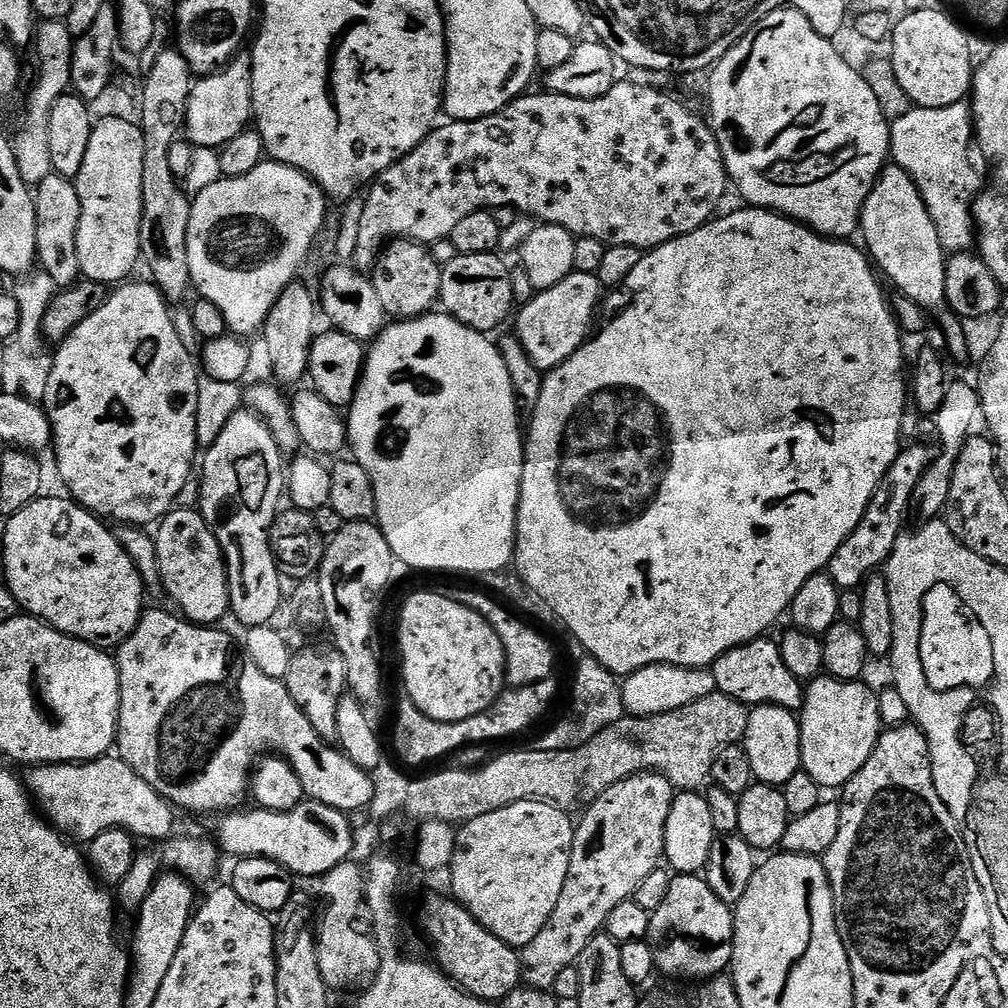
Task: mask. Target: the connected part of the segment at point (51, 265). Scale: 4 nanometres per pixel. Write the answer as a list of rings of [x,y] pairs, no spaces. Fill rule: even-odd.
[[[48,176],[34,188],[36,201],[36,258],[39,267],[58,286],[69,286],[81,279],[78,262],[78,222],[80,199],[75,183],[69,177]]]

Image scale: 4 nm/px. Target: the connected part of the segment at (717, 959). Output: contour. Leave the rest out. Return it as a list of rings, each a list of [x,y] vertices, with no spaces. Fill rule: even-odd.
[[[696,874],[672,876],[666,902],[651,913],[647,941],[654,954],[656,972],[685,976],[685,981],[699,982],[719,976],[732,962],[733,909],[710,890],[708,881]]]

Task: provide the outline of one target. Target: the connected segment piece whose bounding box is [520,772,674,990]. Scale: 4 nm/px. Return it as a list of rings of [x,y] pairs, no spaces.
[[[642,772],[628,780],[618,782],[604,791],[593,804],[583,809],[584,817],[578,820],[572,838],[572,857],[566,886],[562,886],[562,898],[550,914],[550,922],[538,930],[538,938],[520,952],[522,980],[527,987],[551,990],[558,974],[573,967],[579,960],[582,950],[607,925],[610,910],[623,900],[631,900],[646,874],[661,867],[664,860],[664,839],[666,838],[666,818],[670,818],[670,806],[674,789],[672,783],[658,772]]]

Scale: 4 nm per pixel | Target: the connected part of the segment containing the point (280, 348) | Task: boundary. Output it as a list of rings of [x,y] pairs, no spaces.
[[[300,280],[293,281],[282,292],[278,302],[271,308],[262,329],[262,337],[266,340],[271,352],[273,379],[282,386],[296,383],[299,385],[305,379],[308,371],[309,350],[316,337],[314,328],[316,314],[318,316],[318,304],[315,295],[313,298],[307,286],[301,282]]]

